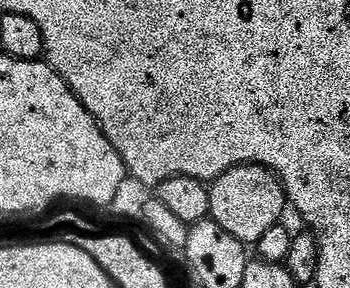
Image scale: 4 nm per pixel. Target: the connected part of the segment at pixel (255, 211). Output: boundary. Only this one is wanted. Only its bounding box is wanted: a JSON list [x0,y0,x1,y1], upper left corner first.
[209,164,287,246]

